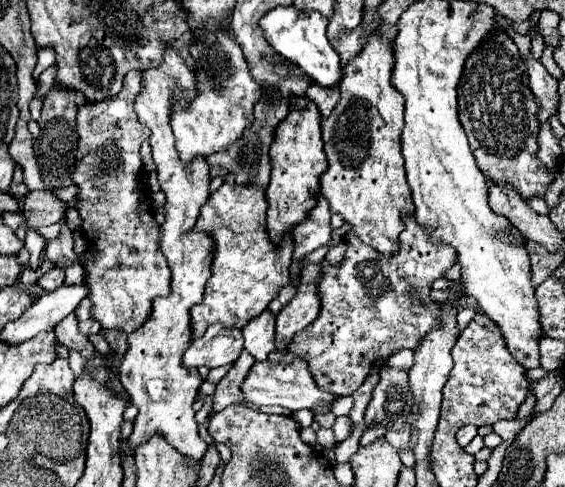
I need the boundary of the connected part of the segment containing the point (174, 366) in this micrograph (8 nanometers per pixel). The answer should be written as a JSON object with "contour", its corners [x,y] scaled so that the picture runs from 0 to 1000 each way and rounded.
{"contour":[[[297,99],[290,127],[280,140],[251,148],[251,189],[241,201],[241,234],[251,255],[269,267],[265,300],[269,320],[280,341],[283,390],[294,398],[294,452],[283,472],[283,517],[294,526],[304,554],[304,604],[273,616],[273,637],[255,669],[227,690],[227,723],[216,731],[216,752],[209,760],[219,801],[230,809],[234,830],[244,838],[237,862],[237,887],[227,908],[234,924],[262,908],[273,891],[294,899],[294,908],[326,932],[336,953],[358,949],[368,912],[350,891],[350,867],[343,858],[340,830],[354,801],[358,776],[350,756],[329,756],[322,747],[322,727],[336,715],[340,674],[336,674],[336,632],[354,624],[361,612],[365,571],[372,571],[372,546],[379,534],[379,489],[368,476],[343,476],[354,427],[372,407],[372,341],[361,324],[347,324],[343,341],[329,341],[315,324],[308,300],[308,275],[301,263],[301,234],[308,205],[329,222],[343,201],[343,152],[329,140],[322,119],[308,99]]]}

